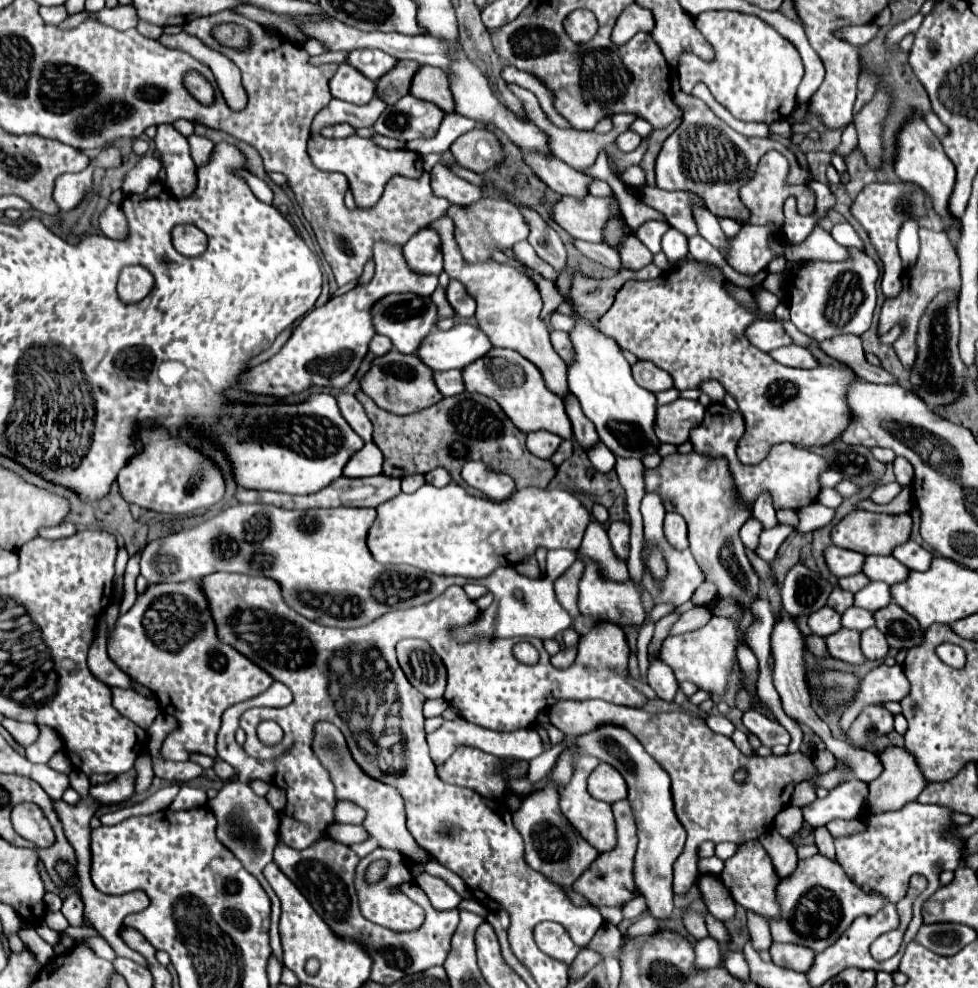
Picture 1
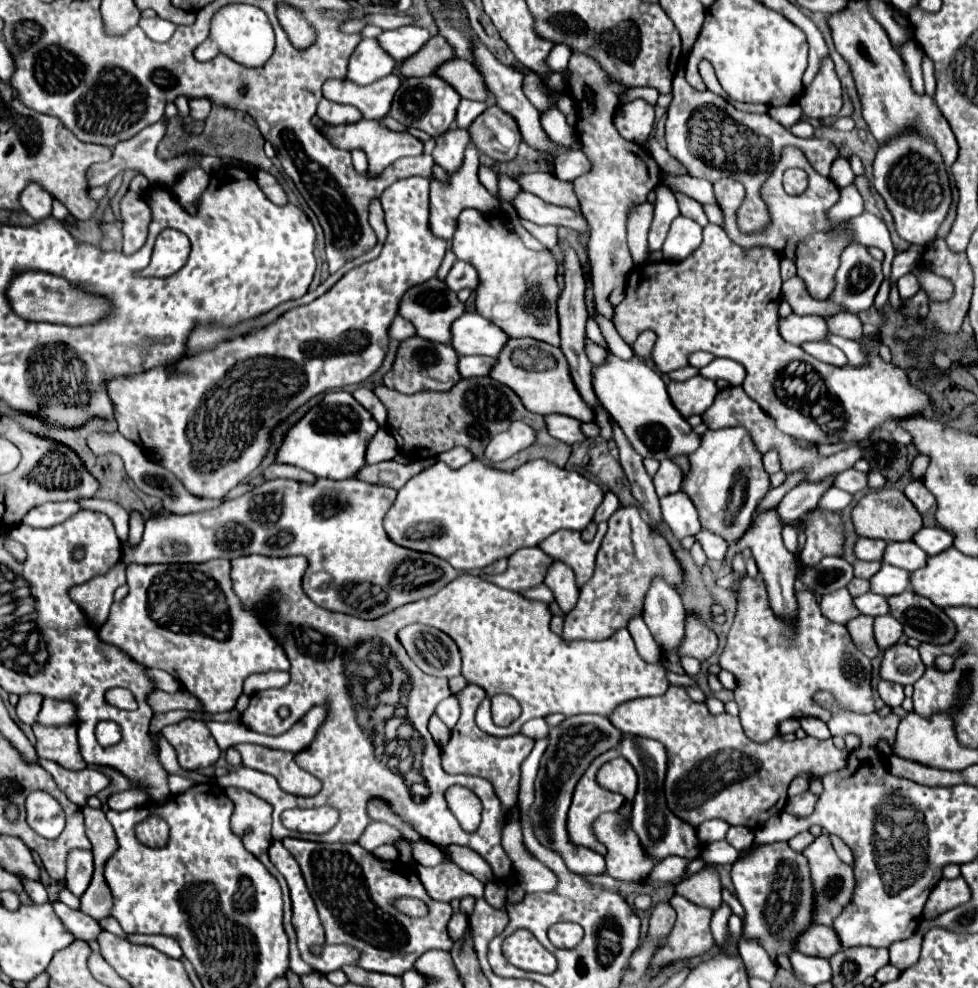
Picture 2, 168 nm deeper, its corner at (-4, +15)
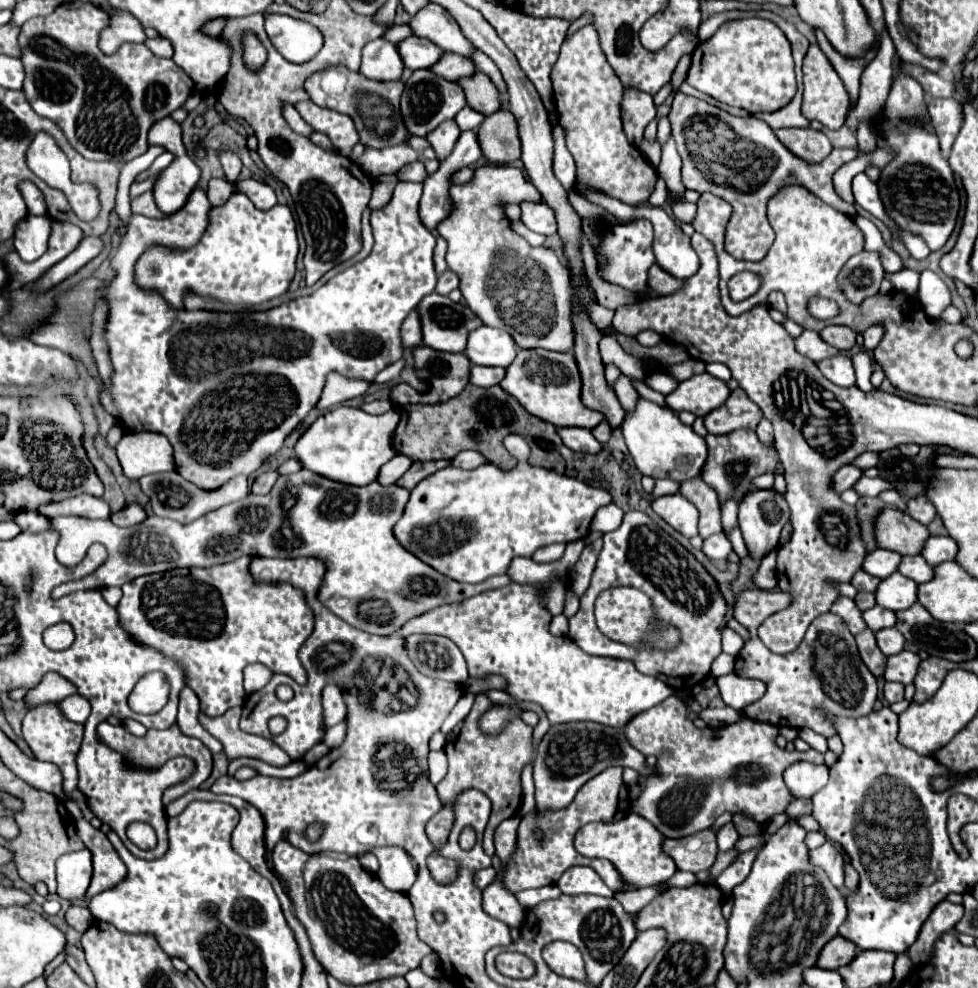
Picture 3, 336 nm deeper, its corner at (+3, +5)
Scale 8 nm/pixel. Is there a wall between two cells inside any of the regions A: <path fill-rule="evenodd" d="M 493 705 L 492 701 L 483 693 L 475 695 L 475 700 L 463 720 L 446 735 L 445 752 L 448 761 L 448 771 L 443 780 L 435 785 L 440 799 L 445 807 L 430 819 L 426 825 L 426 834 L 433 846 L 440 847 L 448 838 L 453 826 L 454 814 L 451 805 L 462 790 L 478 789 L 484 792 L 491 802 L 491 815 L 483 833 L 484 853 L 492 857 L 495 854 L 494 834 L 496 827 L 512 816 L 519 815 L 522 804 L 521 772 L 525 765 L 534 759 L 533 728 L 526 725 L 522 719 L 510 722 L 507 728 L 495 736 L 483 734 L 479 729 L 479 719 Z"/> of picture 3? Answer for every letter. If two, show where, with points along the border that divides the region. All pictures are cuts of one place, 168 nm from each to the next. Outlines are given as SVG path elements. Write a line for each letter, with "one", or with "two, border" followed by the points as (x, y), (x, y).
A: one

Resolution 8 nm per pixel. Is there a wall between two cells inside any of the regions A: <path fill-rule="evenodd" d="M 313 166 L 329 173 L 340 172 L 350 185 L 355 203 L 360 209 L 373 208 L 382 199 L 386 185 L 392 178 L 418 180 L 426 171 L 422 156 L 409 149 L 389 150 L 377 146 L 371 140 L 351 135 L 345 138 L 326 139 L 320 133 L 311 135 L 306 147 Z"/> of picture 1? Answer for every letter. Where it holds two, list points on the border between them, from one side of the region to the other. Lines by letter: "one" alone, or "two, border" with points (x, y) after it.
A: one

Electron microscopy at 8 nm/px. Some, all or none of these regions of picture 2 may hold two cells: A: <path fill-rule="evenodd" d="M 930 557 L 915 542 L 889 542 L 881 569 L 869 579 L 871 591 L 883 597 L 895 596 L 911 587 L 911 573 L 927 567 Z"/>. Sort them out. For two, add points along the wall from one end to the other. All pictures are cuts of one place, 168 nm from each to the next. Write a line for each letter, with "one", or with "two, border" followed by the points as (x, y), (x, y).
A: two, border (884, 561), (903, 567), (910, 573)

